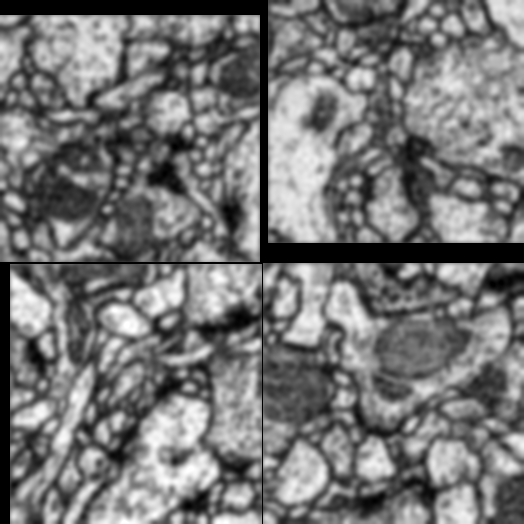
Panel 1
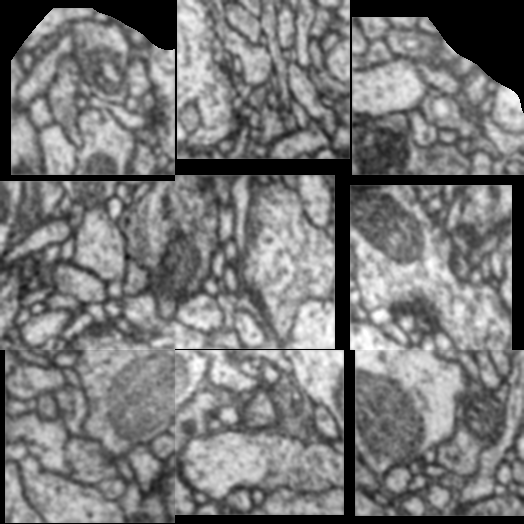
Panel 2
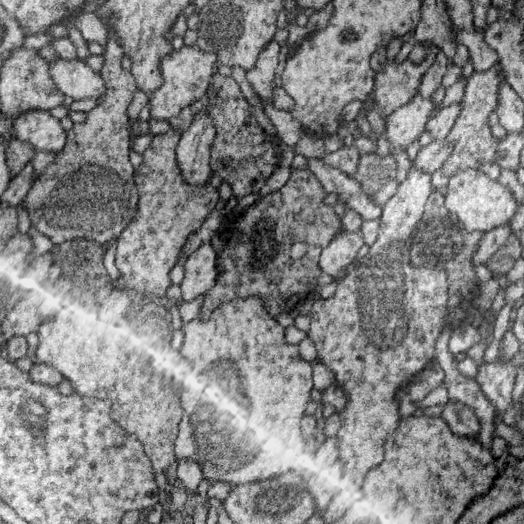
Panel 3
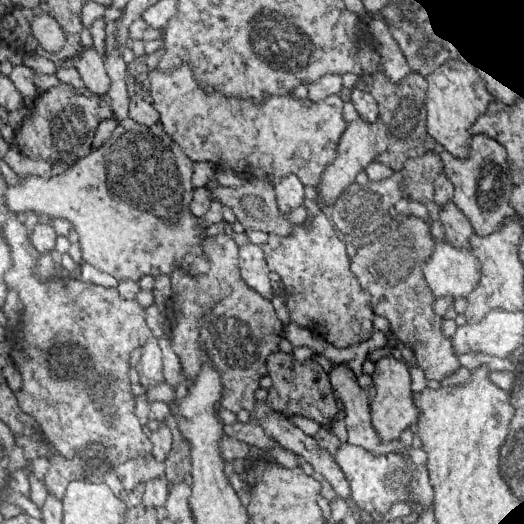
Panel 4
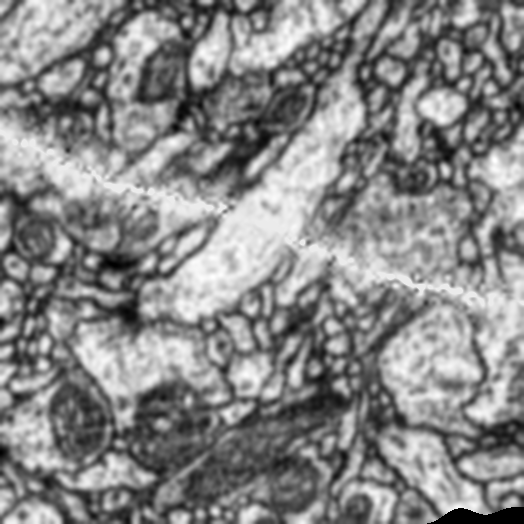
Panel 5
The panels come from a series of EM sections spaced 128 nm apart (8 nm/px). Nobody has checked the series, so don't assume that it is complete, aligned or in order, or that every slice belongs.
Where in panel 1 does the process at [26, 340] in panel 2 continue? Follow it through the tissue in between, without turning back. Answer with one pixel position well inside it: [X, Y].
[371, 461]

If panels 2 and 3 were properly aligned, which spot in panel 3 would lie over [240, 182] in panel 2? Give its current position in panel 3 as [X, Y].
[309, 181]

